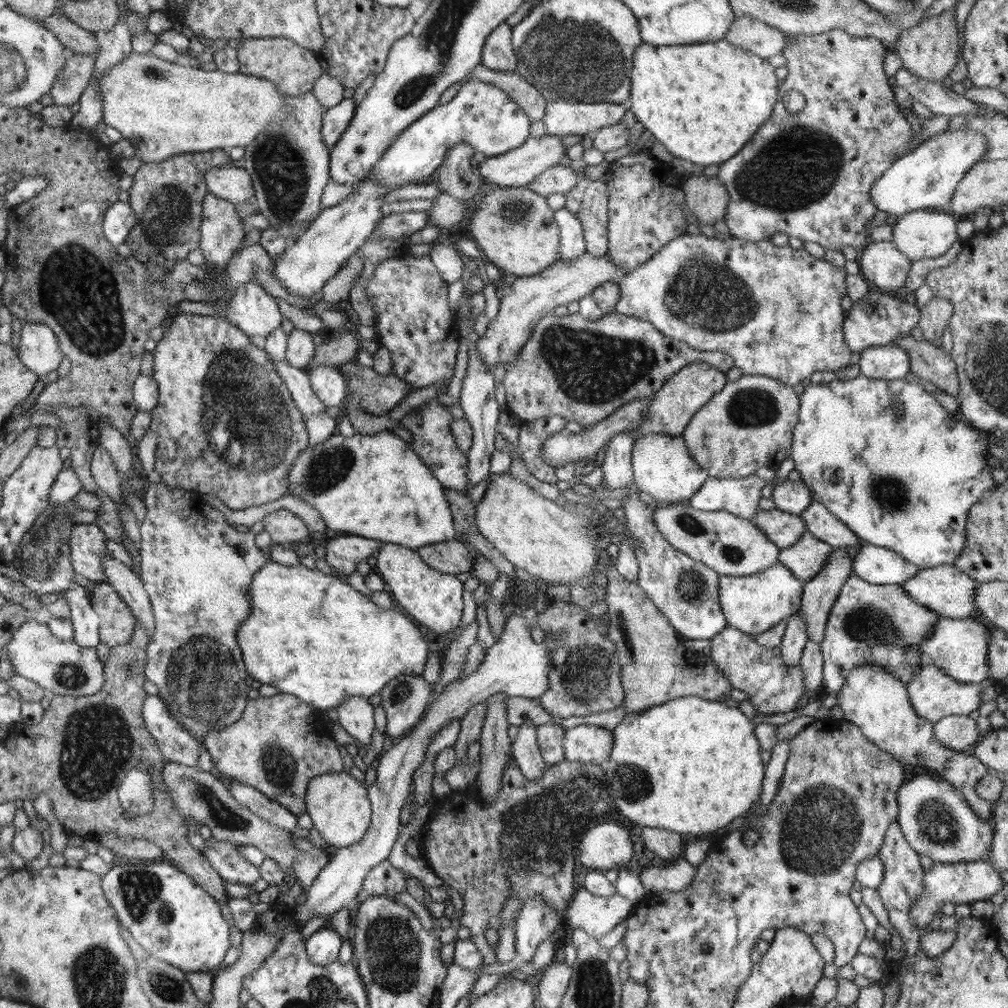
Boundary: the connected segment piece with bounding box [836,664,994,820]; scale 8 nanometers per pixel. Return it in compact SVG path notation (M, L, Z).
M864 664L850 670L846 676L846 684L836 693L836 705L842 708L843 718L853 722L880 750L884 750L899 760L904 766L918 766L934 770L938 776L944 778L966 798L974 813L981 820L992 820L993 803L981 798L976 793L976 784L987 776L988 767L976 759L970 752L961 752L950 749L934 736L934 723L918 716L916 709L910 703L906 685L894 678L888 670Z

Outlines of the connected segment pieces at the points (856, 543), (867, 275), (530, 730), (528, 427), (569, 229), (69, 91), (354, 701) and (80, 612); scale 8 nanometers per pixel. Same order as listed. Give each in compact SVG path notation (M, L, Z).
M812 501L800 517L806 523L806 530L816 538L837 548L859 548L863 542L848 525L838 520L826 506Z
M894 241L870 242L857 260L859 273L871 286L896 295L904 291L912 261L900 253Z
M522 723L519 728L511 746L511 754L527 780L539 780L546 765L538 747L537 727L532 723Z
M545 416L532 422L523 422L519 430L519 449L526 468L534 478L555 484L554 468L542 460L541 449L545 441L556 432L563 430L566 421L560 416Z
M566 208L555 210L554 221L560 227L560 261L576 259L586 252L582 223Z
M70 53L66 66L60 69L56 82L50 88L50 95L56 106L72 107L79 102L94 72L96 54Z
M362 696L346 698L344 704L340 704L336 710L337 721L342 728L359 742L369 745L375 728L375 720L374 707L368 698L362 698Z
M74 583L70 589L64 591L64 596L71 608L69 619L74 627L74 641L84 647L95 647L101 642L100 619L92 607L90 593L84 586Z

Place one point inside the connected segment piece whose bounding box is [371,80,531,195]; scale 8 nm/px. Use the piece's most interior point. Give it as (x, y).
(481, 115)

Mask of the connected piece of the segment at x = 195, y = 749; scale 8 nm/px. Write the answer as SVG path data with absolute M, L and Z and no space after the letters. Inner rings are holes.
M158 695L145 696L142 716L166 761L197 766L201 746L199 739L177 723Z

